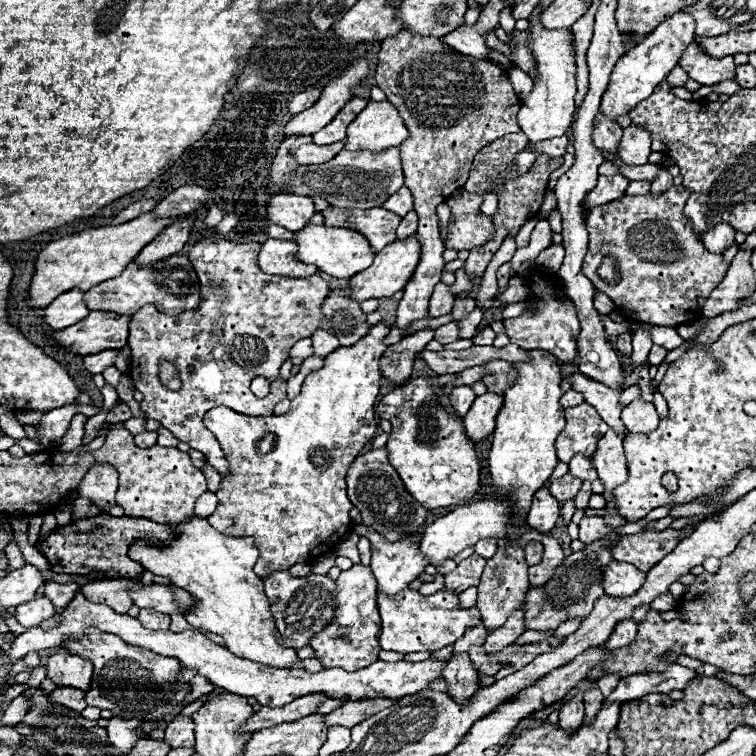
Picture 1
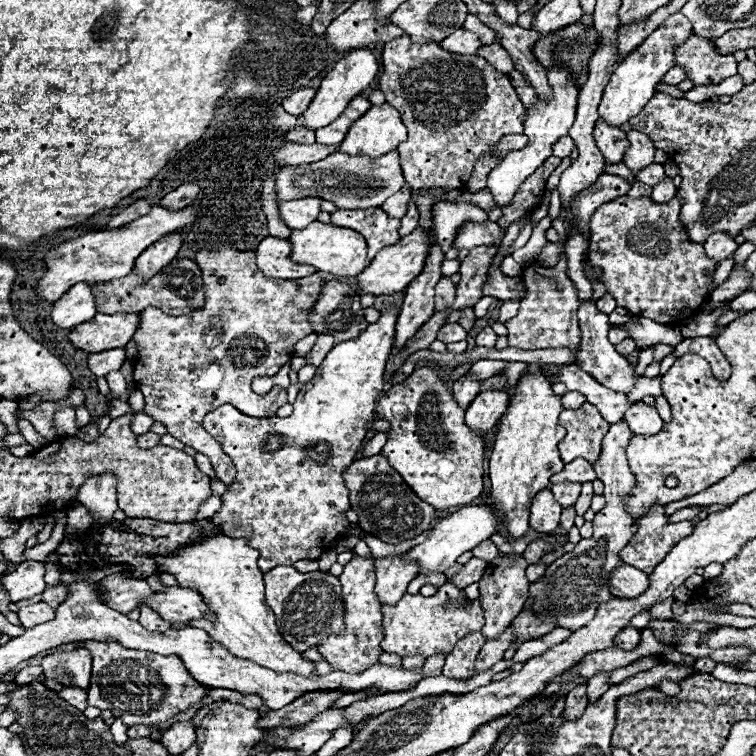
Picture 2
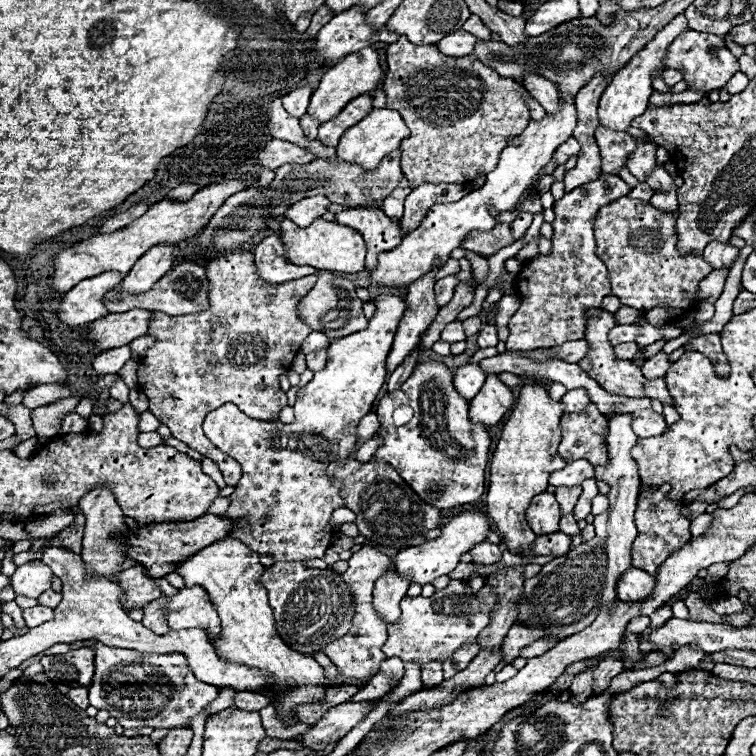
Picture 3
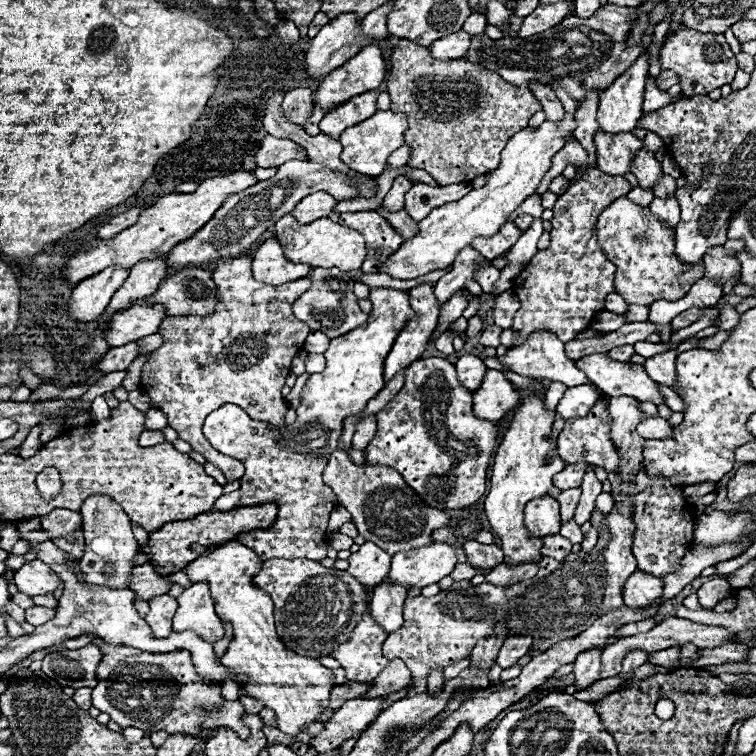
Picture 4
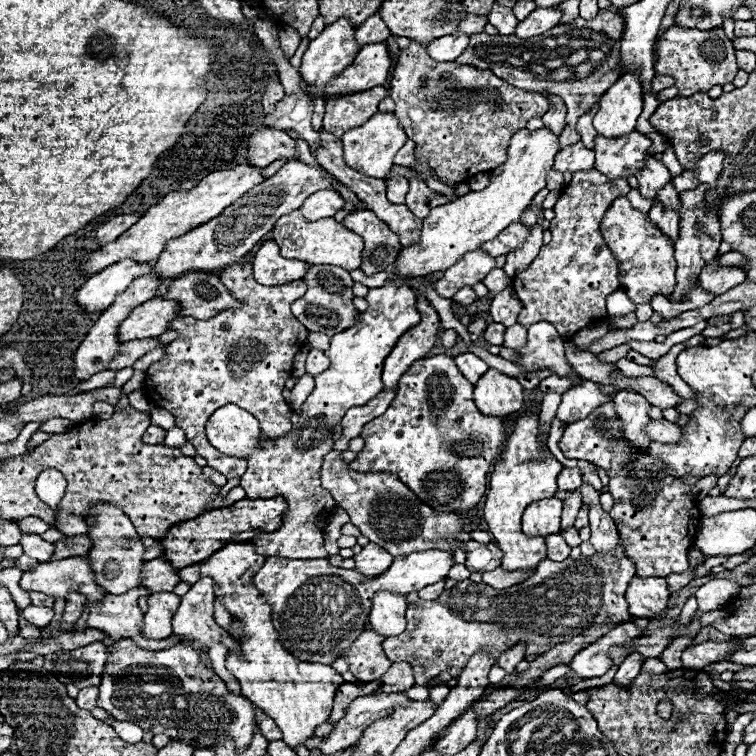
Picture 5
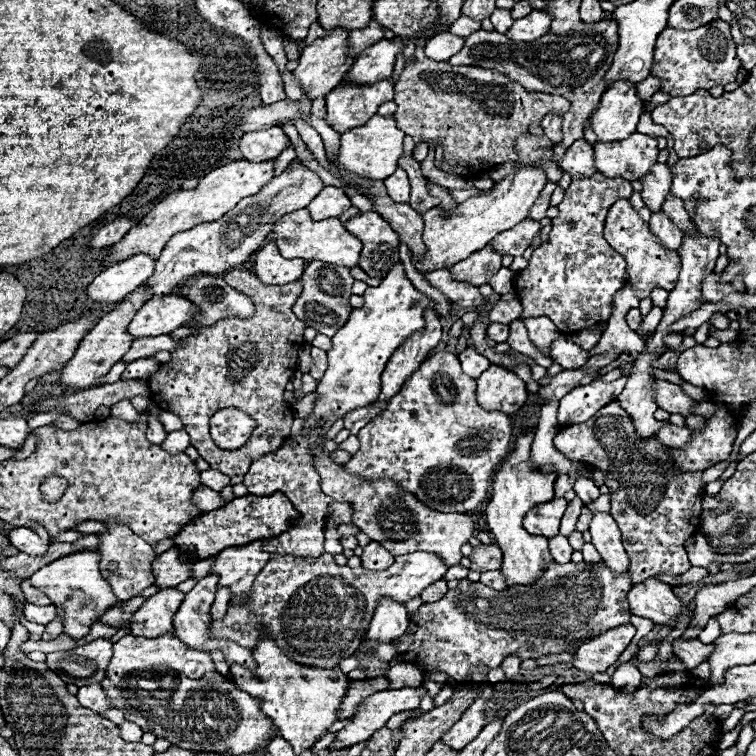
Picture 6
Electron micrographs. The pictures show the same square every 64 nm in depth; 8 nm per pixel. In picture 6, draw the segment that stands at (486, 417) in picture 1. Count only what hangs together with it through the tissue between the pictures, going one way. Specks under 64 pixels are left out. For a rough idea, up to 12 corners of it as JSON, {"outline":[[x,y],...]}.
{"outline":[[492,364],[478,378],[478,404],[506,414],[528,398],[526,382]]}

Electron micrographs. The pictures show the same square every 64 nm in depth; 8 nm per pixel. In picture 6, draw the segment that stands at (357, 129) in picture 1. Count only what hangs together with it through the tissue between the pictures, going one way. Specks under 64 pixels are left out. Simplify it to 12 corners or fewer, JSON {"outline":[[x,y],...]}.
{"outline":[[374,114],[342,134],[338,162],[358,178],[398,168],[404,132]]}

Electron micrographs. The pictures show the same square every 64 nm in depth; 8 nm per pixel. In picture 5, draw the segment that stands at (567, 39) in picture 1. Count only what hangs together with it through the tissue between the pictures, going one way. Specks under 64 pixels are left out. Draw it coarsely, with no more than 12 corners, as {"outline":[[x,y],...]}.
{"outline":[[516,132],[484,190],[432,208],[394,274],[448,270],[518,222],[558,154]]}

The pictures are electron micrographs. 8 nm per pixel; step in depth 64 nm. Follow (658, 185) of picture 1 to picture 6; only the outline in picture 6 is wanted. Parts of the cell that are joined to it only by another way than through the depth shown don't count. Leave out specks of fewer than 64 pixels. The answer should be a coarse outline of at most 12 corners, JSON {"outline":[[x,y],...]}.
{"outline":[[652,214],[650,230],[656,240],[678,252],[684,234],[664,214]]}

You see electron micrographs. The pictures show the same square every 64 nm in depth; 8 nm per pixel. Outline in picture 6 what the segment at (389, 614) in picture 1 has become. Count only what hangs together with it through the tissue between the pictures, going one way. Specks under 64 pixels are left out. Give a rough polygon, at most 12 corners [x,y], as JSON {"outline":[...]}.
{"outline":[[552,564],[422,604],[396,658],[470,668],[562,654],[630,618],[628,572]]}

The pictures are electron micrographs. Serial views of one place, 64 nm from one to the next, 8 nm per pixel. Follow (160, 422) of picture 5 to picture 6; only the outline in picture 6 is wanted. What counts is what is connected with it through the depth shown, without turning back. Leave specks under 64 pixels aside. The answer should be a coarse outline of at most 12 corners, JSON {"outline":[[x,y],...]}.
{"outline":[[160,412],[160,422],[166,432],[176,432],[184,428],[176,414]]}

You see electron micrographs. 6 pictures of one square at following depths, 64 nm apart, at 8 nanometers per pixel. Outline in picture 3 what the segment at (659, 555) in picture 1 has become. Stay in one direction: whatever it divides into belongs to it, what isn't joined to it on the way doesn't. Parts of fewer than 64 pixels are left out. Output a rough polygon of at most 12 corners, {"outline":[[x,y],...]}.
{"outline":[[670,484],[640,486],[632,566],[656,574],[692,540]]}

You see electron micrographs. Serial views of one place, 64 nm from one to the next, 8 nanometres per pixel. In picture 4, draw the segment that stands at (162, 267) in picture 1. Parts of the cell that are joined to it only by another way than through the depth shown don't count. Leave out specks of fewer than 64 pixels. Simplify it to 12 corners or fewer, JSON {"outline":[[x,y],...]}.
{"outline":[[182,268],[136,304],[170,316],[208,316],[218,302],[212,274]]}

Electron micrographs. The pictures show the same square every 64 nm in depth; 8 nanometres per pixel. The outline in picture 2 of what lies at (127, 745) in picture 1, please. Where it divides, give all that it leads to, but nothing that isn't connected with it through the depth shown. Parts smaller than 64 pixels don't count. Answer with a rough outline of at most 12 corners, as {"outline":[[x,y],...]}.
{"outline":[[122,720],[110,726],[110,732],[118,744],[128,740],[128,726]]}

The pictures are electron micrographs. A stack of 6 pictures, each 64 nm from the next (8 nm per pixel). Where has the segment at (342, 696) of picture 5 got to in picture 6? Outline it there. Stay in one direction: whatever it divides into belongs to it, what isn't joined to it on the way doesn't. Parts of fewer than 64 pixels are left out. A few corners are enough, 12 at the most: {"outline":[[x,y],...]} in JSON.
{"outline":[[384,676],[350,680],[340,718],[352,716],[364,698],[386,690]]}

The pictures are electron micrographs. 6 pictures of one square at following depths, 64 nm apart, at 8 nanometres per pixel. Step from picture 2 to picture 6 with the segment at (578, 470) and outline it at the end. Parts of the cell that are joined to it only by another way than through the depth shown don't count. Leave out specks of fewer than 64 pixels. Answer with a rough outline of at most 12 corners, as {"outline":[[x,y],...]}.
{"outline":[[566,474],[554,482],[554,498],[562,498],[574,486]]}

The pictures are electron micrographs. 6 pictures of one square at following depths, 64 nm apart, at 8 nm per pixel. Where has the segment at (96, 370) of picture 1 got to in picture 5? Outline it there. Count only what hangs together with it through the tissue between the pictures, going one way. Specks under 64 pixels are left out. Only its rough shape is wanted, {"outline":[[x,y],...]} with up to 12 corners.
{"outline":[[156,338],[132,340],[120,348],[110,370],[132,366],[154,348],[164,348]]}

